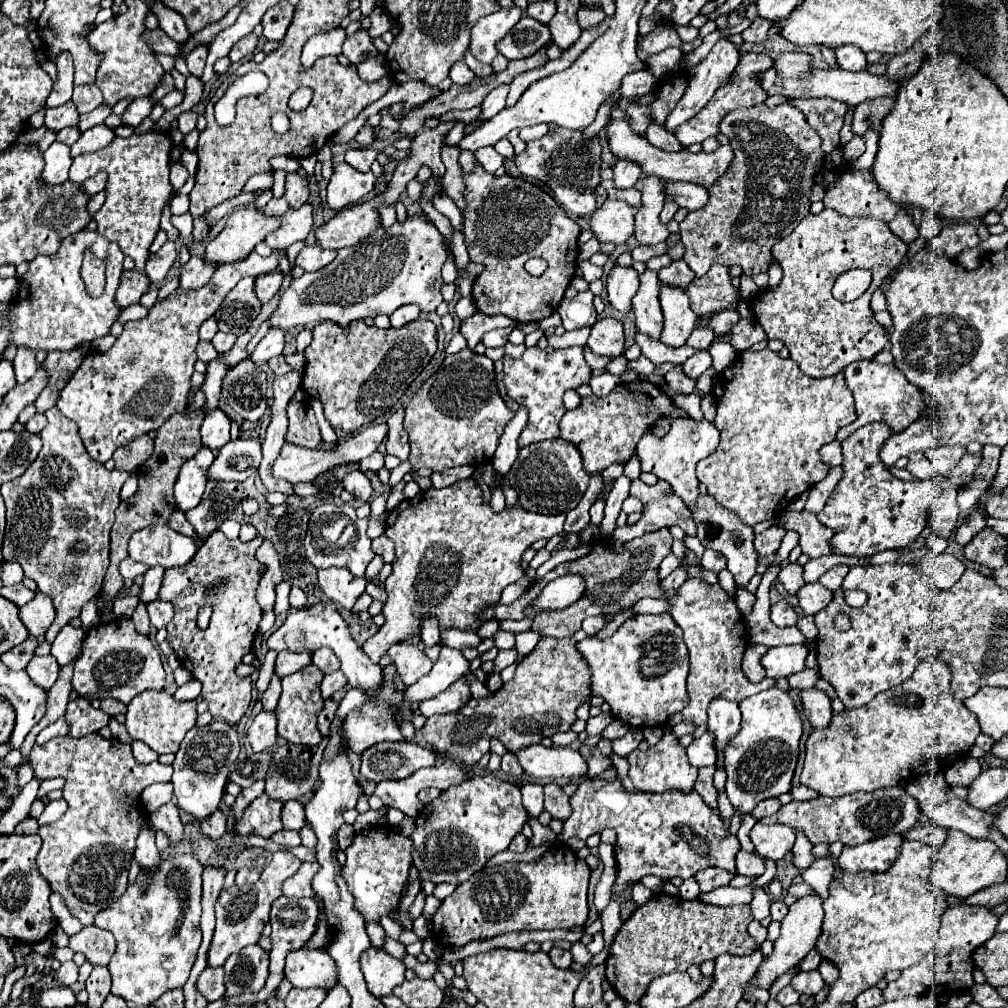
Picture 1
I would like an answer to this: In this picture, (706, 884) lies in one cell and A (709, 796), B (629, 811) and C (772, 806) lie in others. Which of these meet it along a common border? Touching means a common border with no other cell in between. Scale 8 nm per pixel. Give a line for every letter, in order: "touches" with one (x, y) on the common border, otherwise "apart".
A: apart
B: touches (714, 867)
C: apart

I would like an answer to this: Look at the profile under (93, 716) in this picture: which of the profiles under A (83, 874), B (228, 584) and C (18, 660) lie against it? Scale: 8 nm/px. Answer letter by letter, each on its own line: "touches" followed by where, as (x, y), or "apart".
A: touches (82, 736)
B: apart
C: apart

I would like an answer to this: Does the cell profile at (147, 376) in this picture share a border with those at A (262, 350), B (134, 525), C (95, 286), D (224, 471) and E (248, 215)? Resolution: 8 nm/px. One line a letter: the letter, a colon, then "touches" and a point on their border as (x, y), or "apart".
A: apart
B: touches (169, 418)
C: apart
D: apart
E: touches (237, 260)

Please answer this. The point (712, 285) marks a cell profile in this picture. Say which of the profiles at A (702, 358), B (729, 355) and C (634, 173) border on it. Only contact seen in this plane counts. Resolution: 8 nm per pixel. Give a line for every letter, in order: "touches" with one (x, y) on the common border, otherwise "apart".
A: apart
B: apart
C: apart

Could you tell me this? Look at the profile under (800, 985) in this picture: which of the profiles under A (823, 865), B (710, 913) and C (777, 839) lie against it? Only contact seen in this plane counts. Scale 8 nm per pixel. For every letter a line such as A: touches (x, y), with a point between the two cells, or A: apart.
A: apart
B: apart
C: apart

